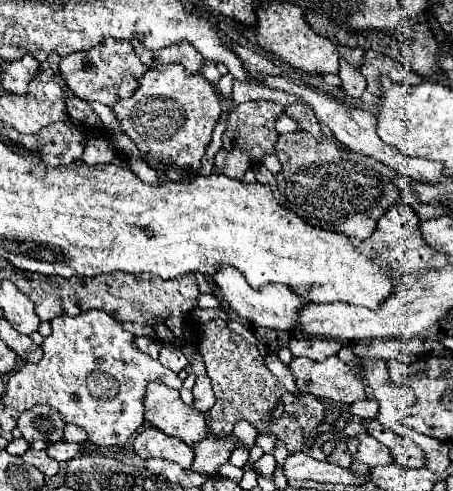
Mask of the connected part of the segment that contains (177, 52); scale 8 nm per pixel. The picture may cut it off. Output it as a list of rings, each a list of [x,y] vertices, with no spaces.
[[[131,41],[137,57],[147,65],[147,67],[159,67],[159,65],[169,65],[169,63],[181,63],[185,67],[187,75],[201,73],[201,67],[207,63],[203,55],[191,45],[191,43],[177,43],[159,51],[151,51],[143,47],[139,41]]]

